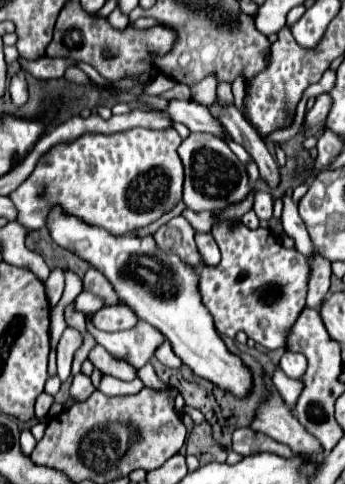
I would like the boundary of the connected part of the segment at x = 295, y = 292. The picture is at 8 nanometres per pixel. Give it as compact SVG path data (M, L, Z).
M219 223L213 227L211 235L215 237L219 249L221 249L221 261L215 267L203 267L201 269L201 281L199 291L203 297L203 305L209 309L215 321L215 329L219 335L235 337L237 331L245 331L247 337L255 339L259 345L267 349L279 349L285 347L285 339L297 321L297 315L301 309L305 309L305 295L307 295L307 277L309 277L309 265L303 255L297 255L295 249L285 249L277 237L269 229L247 229L245 225L237 225L231 229L227 223Z

